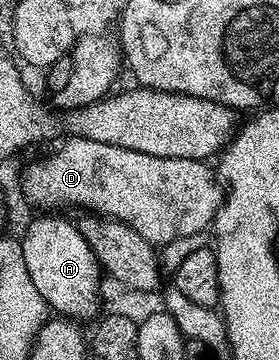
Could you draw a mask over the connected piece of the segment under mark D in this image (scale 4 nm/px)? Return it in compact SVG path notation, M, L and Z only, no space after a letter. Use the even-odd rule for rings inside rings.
M76 136L67 139L67 141L67 144L59 146L58 152L44 157L43 160L32 161L23 170L20 191L31 208L35 210L62 210L58 208L64 207L65 204L71 204L74 208L82 208L78 210L89 210L91 213L99 216L108 216L112 220L124 222L128 226L132 226L132 230L136 230L136 234L140 234L140 238L144 238L149 244L155 246L167 244L176 238L188 238L197 232L206 232L213 225L214 215L220 210L224 199L224 188L220 183L219 177L216 175L215 169L209 163L200 160L189 160L188 158L156 158L152 154L140 154L136 150L124 150L120 146L108 146L104 142L92 142L83 136Z

